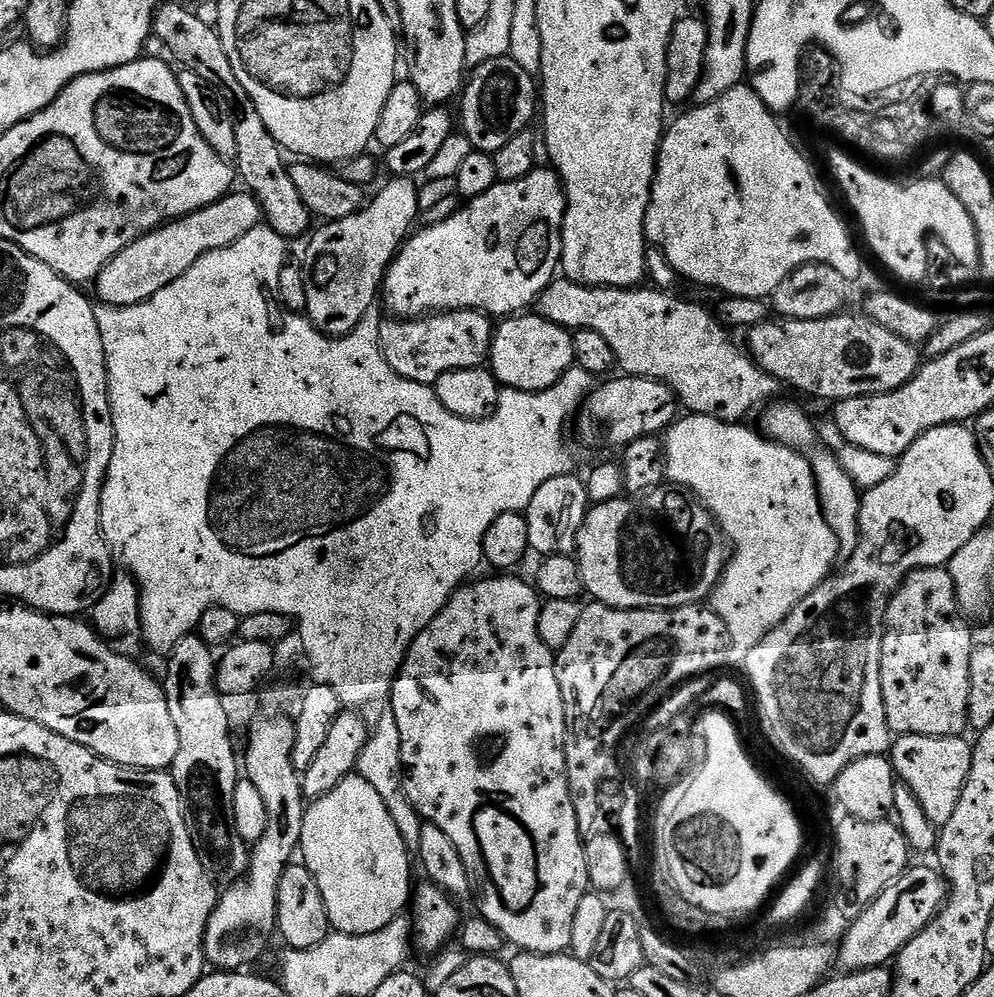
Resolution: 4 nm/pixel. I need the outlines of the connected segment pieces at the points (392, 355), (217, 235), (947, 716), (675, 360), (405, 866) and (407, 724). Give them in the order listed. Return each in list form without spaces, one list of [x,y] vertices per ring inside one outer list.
[[[462,308],[458,312],[437,312],[423,318],[388,318],[385,324],[379,325],[379,329],[380,349],[393,370],[402,378],[429,386],[435,385],[444,372],[481,367],[489,359],[494,335],[493,321],[485,313],[471,308]]]
[[[233,190],[210,206],[161,224],[153,232],[139,236],[134,243],[126,246],[100,271],[94,282],[100,302],[116,308],[146,302],[158,294],[158,290],[182,278],[182,274],[186,274],[186,270],[190,270],[190,266],[194,266],[202,254],[210,250],[222,250],[222,246],[238,242],[242,234],[250,234],[250,230],[254,230],[261,222],[260,204],[251,192]]]
[[[947,567],[920,568],[916,572],[909,572],[904,577],[900,589],[892,596],[888,603],[888,615],[884,630],[884,645],[882,646],[882,658],[880,659],[880,681],[882,682],[882,698],[886,706],[886,722],[888,728],[894,734],[909,736],[910,734],[922,734],[923,736],[959,736],[968,728],[968,703],[970,702],[970,654],[974,647],[972,632],[968,629],[969,621],[960,611],[960,603],[956,597],[956,587],[952,581],[952,575]]]
[[[556,278],[546,286],[534,308],[542,318],[563,328],[594,330],[594,334],[602,334],[614,350],[621,373],[662,382],[676,395],[679,407],[685,413],[715,416],[728,424],[739,424],[747,421],[752,411],[755,413],[761,406],[767,406],[779,397],[776,395],[782,391],[780,381],[766,374],[766,370],[758,367],[741,345],[739,348],[728,337],[729,329],[713,313],[712,317],[700,304],[691,304],[668,292],[644,287],[593,288],[590,284],[575,284],[567,278]]]
[[[358,774],[346,777],[342,782],[338,782],[338,786],[334,786],[334,790],[330,790],[330,794],[320,796],[307,805],[302,822],[302,838],[298,852],[302,857],[302,862],[310,870],[310,874],[314,874],[314,878],[318,882],[318,890],[322,890],[322,898],[326,902],[326,910],[328,911],[329,925],[337,933],[351,937],[374,934],[378,930],[390,926],[390,922],[394,922],[394,918],[401,915],[405,911],[404,907],[407,904],[409,906],[413,899],[412,864],[414,868],[414,860],[413,857],[412,860],[408,857],[410,855],[408,843],[404,841],[402,834],[398,834],[398,826],[394,826],[394,818],[390,818],[390,810],[386,810],[386,802],[382,802],[382,794],[378,790],[374,790],[374,786],[370,786],[370,782],[366,782],[366,778],[362,778]]]
[[[496,574],[493,580],[480,580],[477,584],[472,583],[468,582],[457,588],[452,593],[451,598],[448,599],[448,605],[434,618],[434,622],[430,622],[430,626],[426,626],[426,630],[422,630],[422,634],[418,634],[418,638],[414,638],[414,642],[408,647],[408,652],[404,656],[404,665],[400,667],[396,679],[392,681],[390,703],[392,705],[392,713],[394,714],[394,722],[398,722],[402,790],[406,794],[410,806],[414,806],[414,810],[420,816],[421,821],[438,826],[438,830],[445,832],[450,838],[450,842],[454,842],[454,847],[458,849],[458,854],[462,854],[462,862],[466,862],[466,870],[469,876],[472,877],[475,899],[480,899],[480,908],[478,908],[479,915],[483,916],[485,920],[489,920],[501,932],[509,945],[517,944],[515,947],[525,952],[537,952],[538,954],[546,954],[547,956],[558,956],[567,953],[570,949],[570,930],[574,927],[574,913],[578,911],[578,902],[582,902],[582,898],[590,890],[590,885],[588,883],[588,867],[586,866],[584,843],[580,841],[578,818],[574,814],[574,802],[570,798],[570,786],[568,785],[568,775],[566,774],[564,747],[568,741],[568,727],[566,726],[566,714],[564,713],[562,694],[558,686],[558,678],[556,677],[556,657],[553,649],[546,647],[538,634],[538,614],[540,613],[542,597],[529,581],[527,584],[526,581],[519,580],[516,574]]]

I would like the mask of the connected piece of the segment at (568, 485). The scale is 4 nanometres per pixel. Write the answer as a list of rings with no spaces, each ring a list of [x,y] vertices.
[[[576,474],[555,476],[550,478],[550,482],[542,482],[534,498],[530,498],[530,506],[523,513],[530,530],[529,549],[533,553],[540,552],[541,557],[572,556],[589,507],[588,485],[581,477],[579,480]]]

